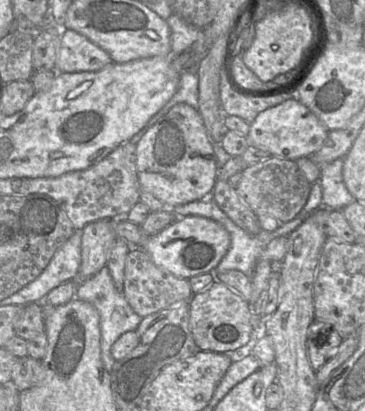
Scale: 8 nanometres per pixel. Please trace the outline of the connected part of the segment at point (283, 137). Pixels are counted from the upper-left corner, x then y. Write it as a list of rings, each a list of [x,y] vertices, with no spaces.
[[[294,96],[291,99],[259,113],[250,124],[247,140],[251,146],[268,151],[273,157],[296,161],[301,157],[311,157],[317,152],[324,145],[328,133],[329,129],[319,120],[319,118]]]

